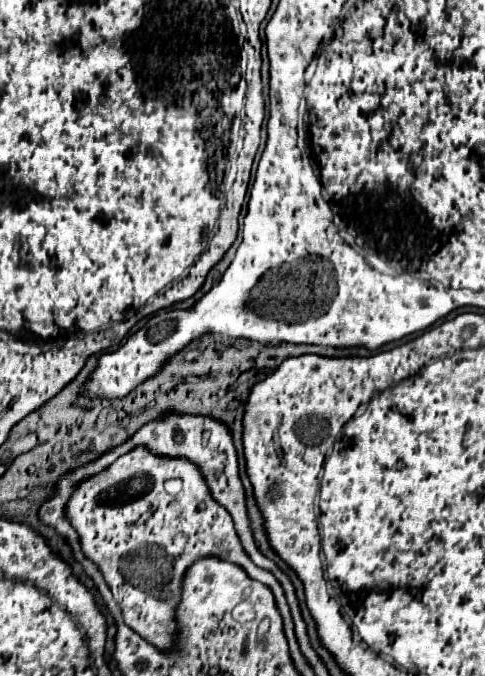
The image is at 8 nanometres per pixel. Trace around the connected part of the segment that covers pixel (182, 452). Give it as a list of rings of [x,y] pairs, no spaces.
[[[165,416],[165,420],[153,420],[153,424],[145,424],[145,428],[137,430],[137,434],[125,444],[123,454],[135,450],[137,446],[143,446],[147,450],[151,450],[151,454],[155,456],[167,456],[167,458],[185,458],[189,462],[193,462],[199,470],[201,476],[207,482],[207,488],[211,490],[213,498],[219,500],[221,506],[225,506],[225,510],[231,514],[233,524],[239,532],[243,550],[249,552],[251,550],[251,558],[259,558],[261,568],[263,566],[277,566],[271,560],[267,560],[255,546],[253,536],[251,536],[251,528],[249,528],[249,518],[247,518],[247,508],[245,508],[245,492],[243,492],[243,484],[239,480],[237,474],[237,452],[233,448],[233,440],[229,440],[229,430],[225,428],[225,424],[219,424],[219,420],[213,418],[203,418],[203,416]]]

